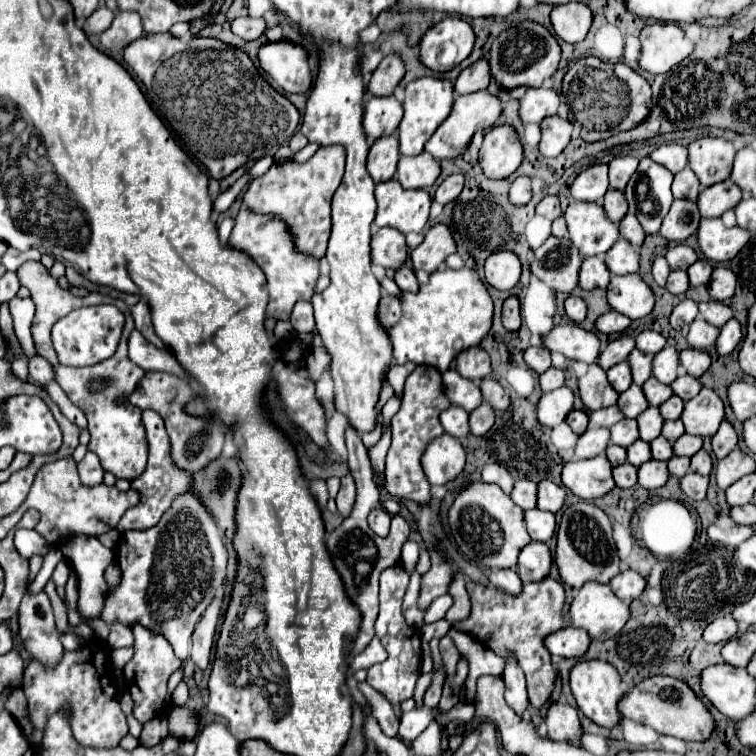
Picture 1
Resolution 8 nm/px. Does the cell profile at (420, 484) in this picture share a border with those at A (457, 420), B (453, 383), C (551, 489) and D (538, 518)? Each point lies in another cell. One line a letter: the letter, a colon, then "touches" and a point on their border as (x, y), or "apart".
A: touches (440, 419)
B: touches (443, 389)
C: apart
D: apart

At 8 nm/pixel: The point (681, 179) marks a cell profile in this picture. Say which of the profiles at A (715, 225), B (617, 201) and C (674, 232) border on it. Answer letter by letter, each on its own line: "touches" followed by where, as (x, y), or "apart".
A: apart
B: apart
C: touches (685, 199)

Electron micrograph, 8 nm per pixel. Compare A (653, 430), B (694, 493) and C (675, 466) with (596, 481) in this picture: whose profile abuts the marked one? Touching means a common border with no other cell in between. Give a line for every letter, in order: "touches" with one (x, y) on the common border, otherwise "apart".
A: apart
B: apart
C: apart

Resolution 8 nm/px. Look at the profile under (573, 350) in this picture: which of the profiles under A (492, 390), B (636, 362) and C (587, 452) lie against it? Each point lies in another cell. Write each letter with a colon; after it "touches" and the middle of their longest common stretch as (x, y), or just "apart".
A: apart
B: apart
C: apart

